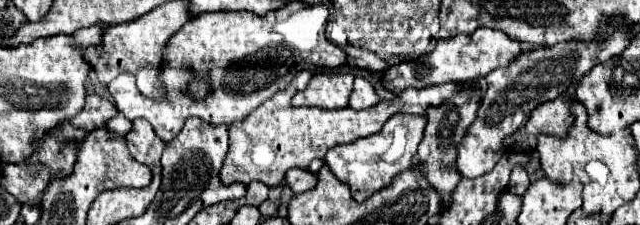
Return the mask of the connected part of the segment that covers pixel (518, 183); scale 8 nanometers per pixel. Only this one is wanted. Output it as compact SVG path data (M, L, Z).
M515 166L513 172L511 172L511 180L509 180L509 186L507 186L507 192L511 190L513 194L523 194L529 186L529 176L527 176L527 170L523 166Z

